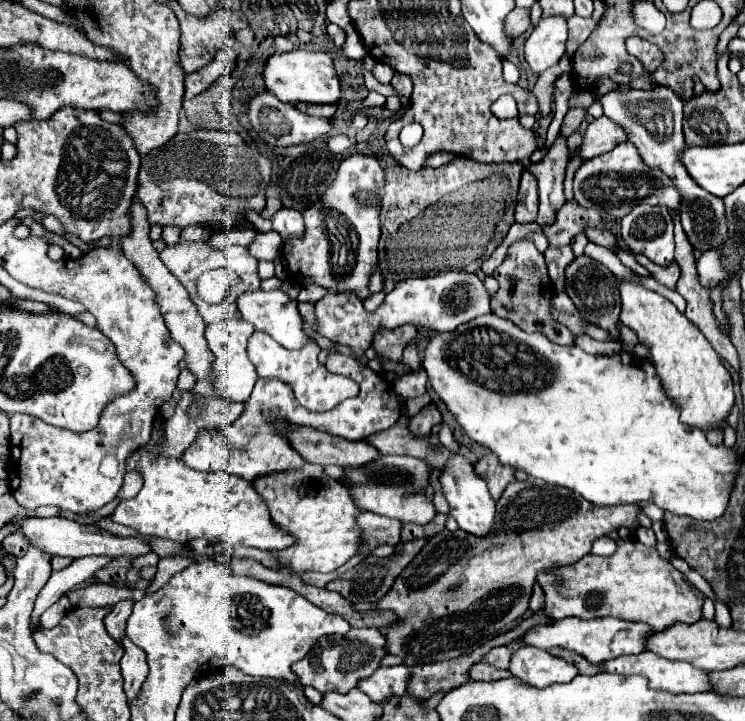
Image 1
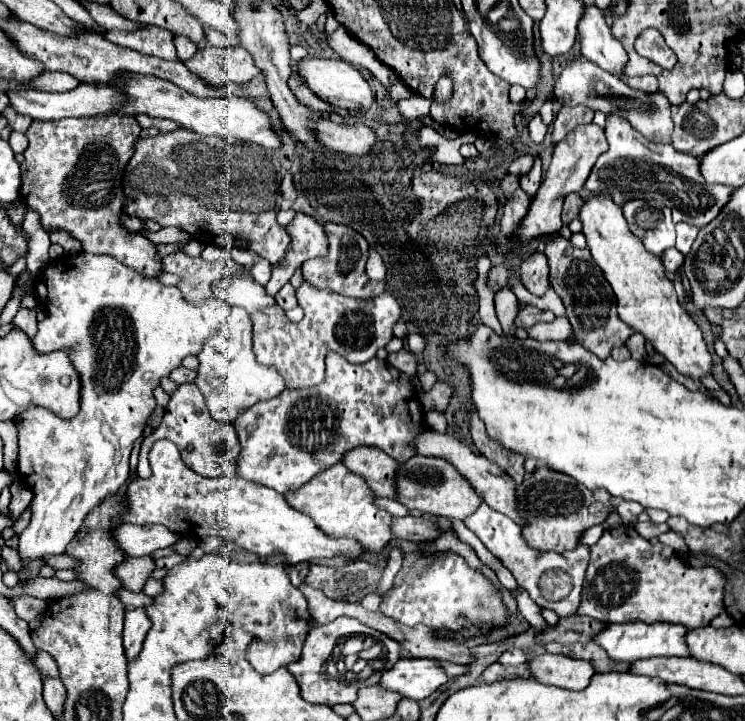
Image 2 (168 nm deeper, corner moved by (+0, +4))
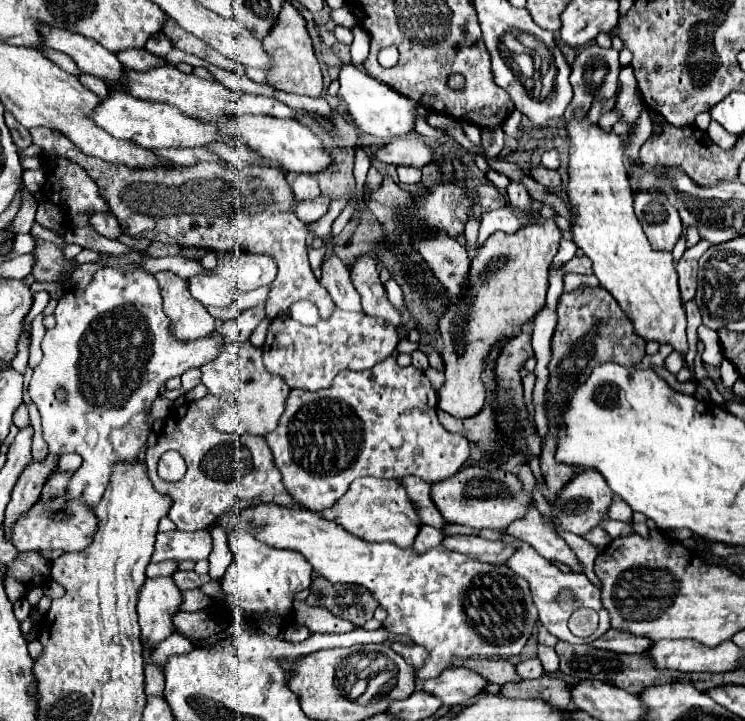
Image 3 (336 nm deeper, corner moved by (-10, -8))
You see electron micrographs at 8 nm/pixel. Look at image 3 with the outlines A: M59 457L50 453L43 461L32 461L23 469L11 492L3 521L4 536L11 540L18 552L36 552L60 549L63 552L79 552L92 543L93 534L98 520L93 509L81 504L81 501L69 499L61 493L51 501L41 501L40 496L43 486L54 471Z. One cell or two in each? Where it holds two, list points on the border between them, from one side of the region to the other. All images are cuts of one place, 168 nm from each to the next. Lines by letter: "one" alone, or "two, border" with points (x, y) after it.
A: two, border (39, 499), (11, 526), (11, 539)

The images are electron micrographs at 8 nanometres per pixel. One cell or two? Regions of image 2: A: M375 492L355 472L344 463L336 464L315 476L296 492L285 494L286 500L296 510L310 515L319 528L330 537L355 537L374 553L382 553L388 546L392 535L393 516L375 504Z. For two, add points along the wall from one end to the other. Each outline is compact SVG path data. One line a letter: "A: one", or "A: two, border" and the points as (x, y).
A: one

